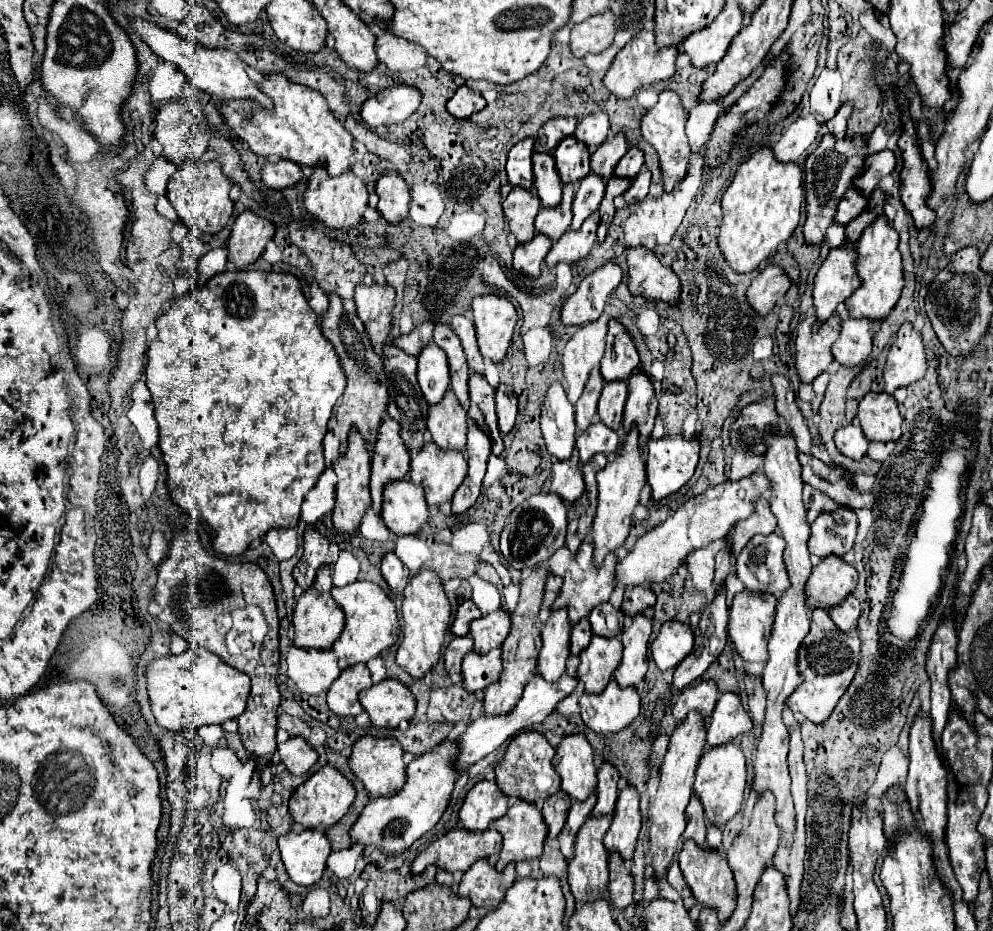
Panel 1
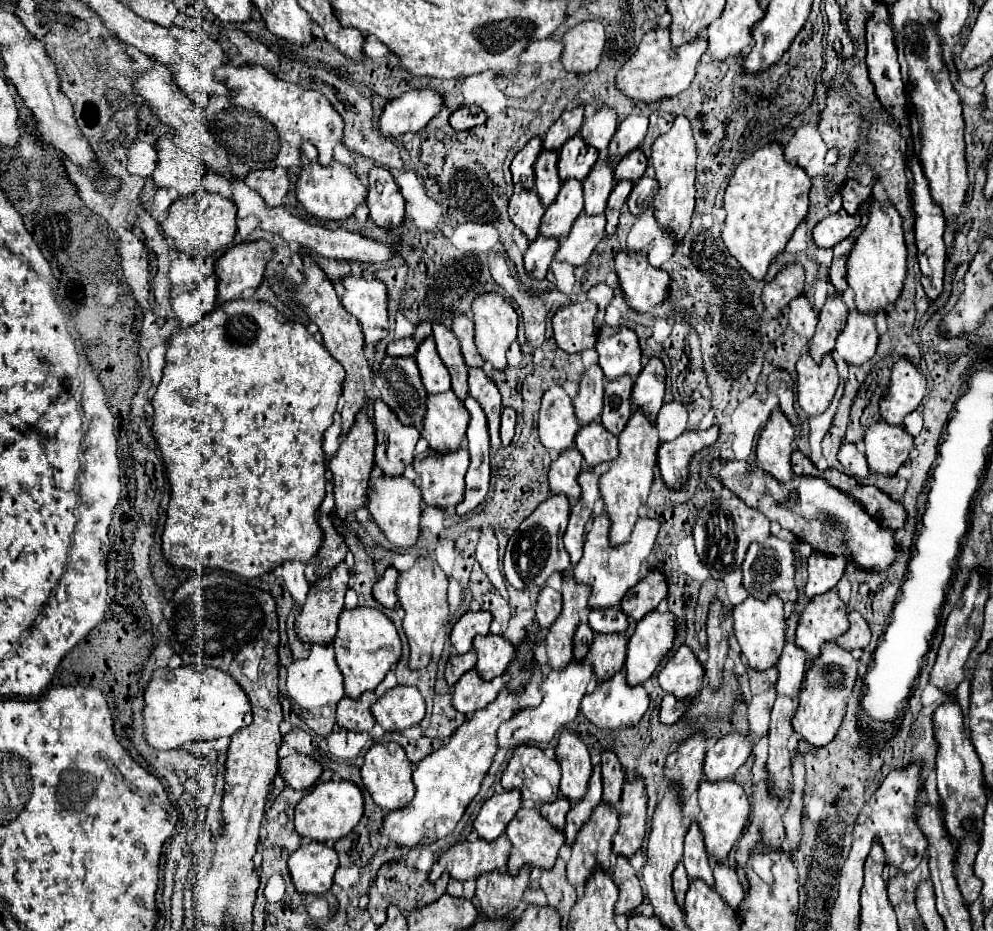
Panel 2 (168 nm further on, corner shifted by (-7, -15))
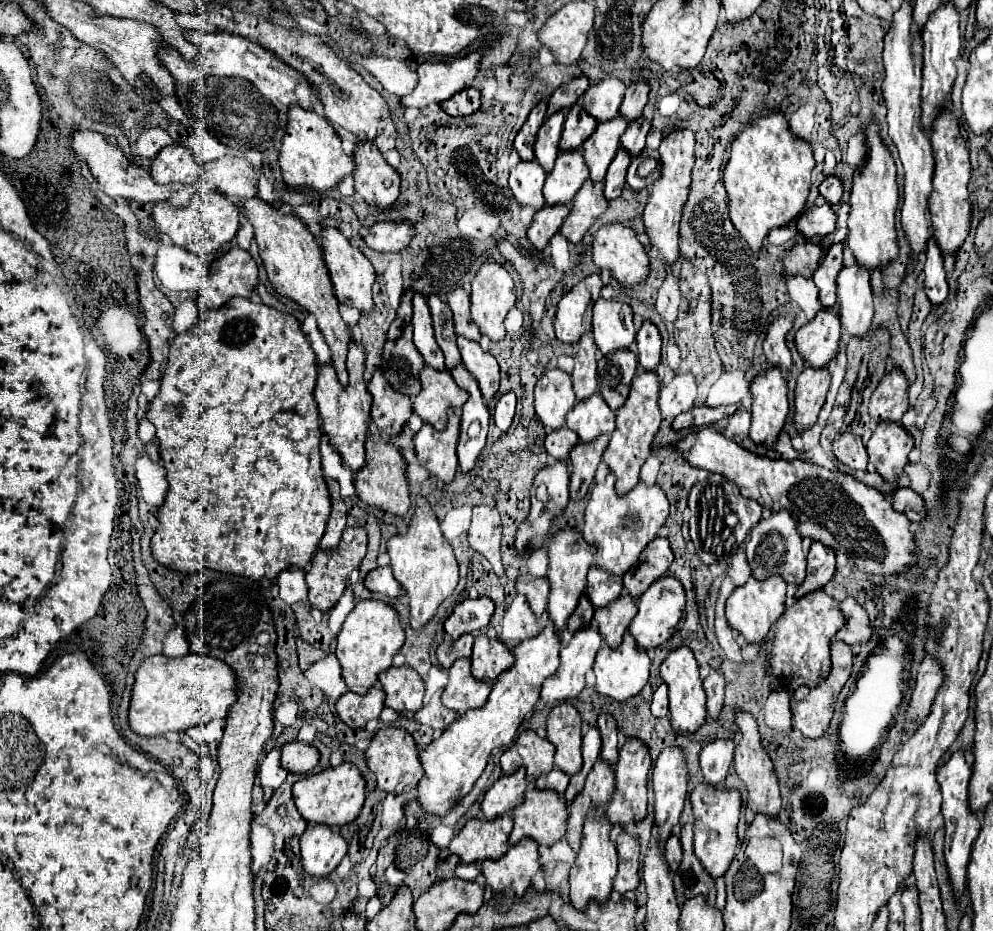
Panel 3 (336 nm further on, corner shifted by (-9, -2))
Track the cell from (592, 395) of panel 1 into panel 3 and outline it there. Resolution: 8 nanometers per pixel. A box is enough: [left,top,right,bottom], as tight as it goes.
[571,334,597,400]

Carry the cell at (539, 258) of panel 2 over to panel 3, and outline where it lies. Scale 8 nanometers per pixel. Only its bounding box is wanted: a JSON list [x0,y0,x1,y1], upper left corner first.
[527,206,569,250]

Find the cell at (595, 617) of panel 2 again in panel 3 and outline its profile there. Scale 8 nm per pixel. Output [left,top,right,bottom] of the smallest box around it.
[587,566,623,608]

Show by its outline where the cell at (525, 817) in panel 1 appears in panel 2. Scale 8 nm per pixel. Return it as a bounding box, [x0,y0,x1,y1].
[507,807,565,875]

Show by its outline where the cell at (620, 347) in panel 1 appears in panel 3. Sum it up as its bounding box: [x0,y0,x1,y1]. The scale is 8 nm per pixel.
[593,298,637,354]

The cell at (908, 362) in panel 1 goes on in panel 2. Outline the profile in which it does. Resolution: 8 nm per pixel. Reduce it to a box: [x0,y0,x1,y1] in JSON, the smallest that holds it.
[879,357,927,425]

